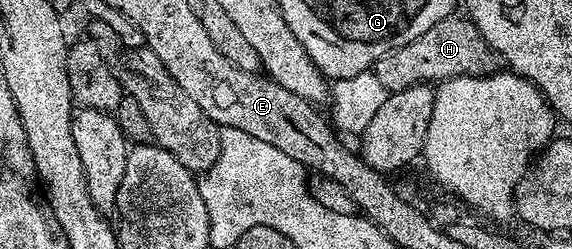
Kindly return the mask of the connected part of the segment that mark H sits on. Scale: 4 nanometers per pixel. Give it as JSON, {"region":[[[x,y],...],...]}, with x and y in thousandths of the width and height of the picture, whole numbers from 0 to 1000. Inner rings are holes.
{"region":[[[788,64],[755,96],[741,145],[713,161],[713,177],[680,201],[652,257],[657,321],[671,337],[677,369],[712,361],[733,337],[771,337],[783,313],[818,313],[862,297],[872,277],[874,237],[848,169],[820,68]]]}

